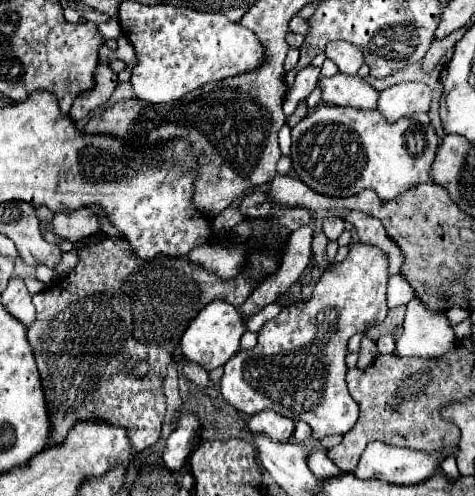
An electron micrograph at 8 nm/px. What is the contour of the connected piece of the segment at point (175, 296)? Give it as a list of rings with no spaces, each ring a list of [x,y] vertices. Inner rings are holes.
[[[121,237],[79,247],[77,255],[79,261],[67,277],[57,279],[45,291],[33,295],[37,319],[27,327],[27,339],[37,361],[51,423],[47,449],[61,445],[67,433],[79,421],[105,421],[109,425],[127,429],[131,451],[141,453],[155,445],[161,435],[161,425],[165,419],[163,381],[167,375],[167,365],[191,319],[213,299],[239,307],[249,297],[251,289],[245,285],[243,269],[237,279],[223,281],[215,273],[193,265],[187,257],[173,259],[167,255],[157,255],[143,261],[131,253],[129,243],[125,243]],[[137,361],[147,363],[149,371],[145,377],[137,377],[133,367],[129,367]]]

